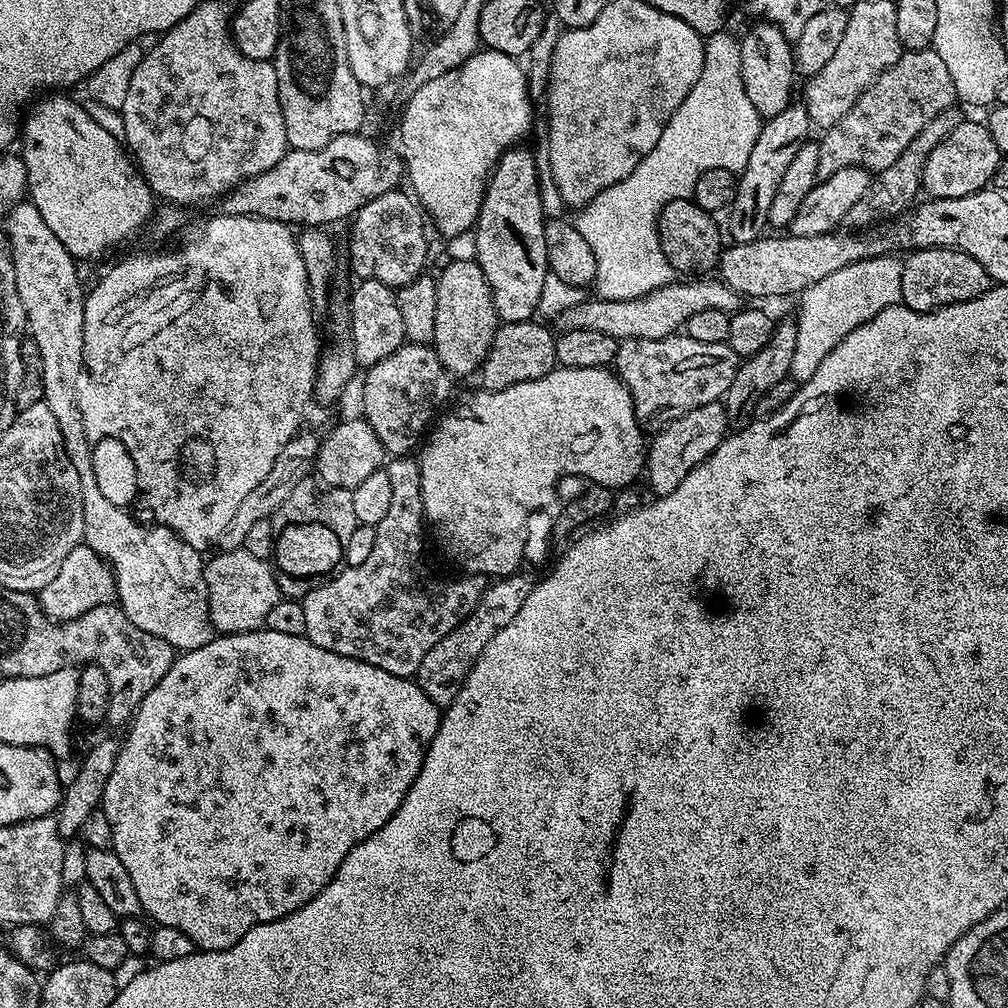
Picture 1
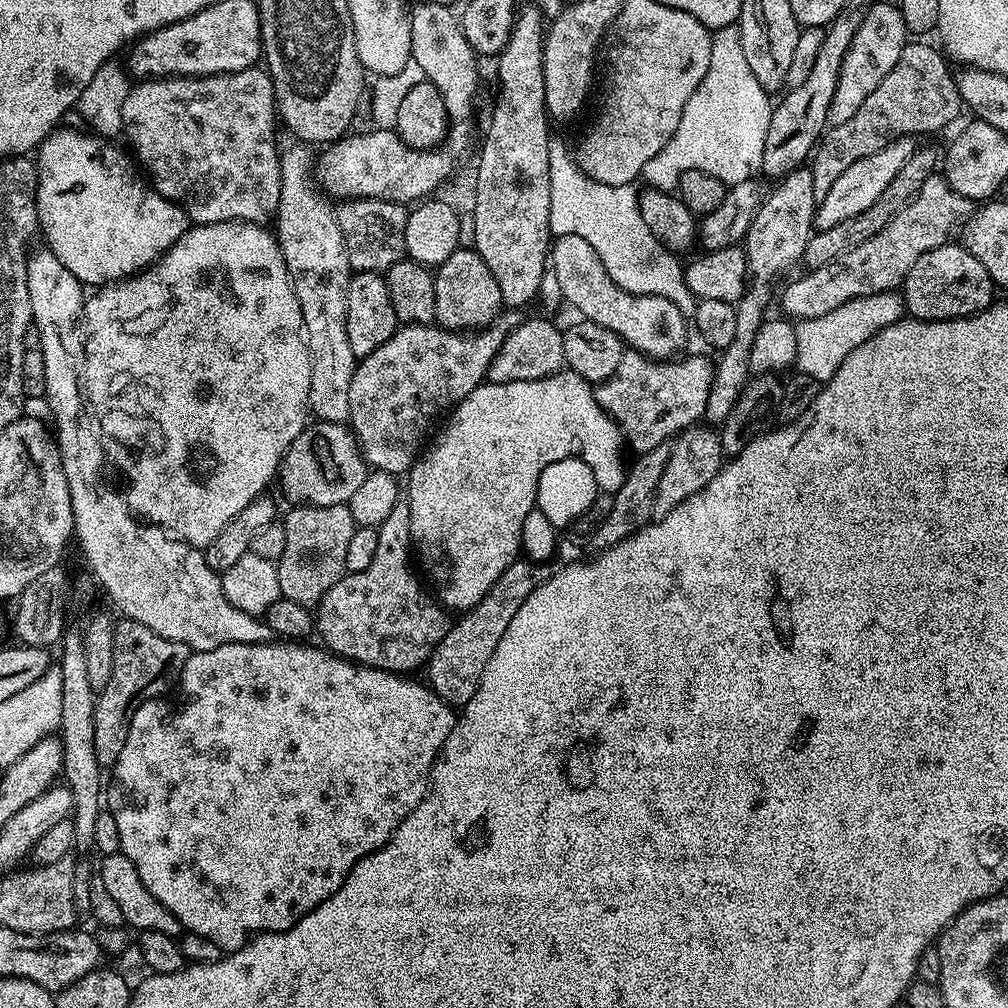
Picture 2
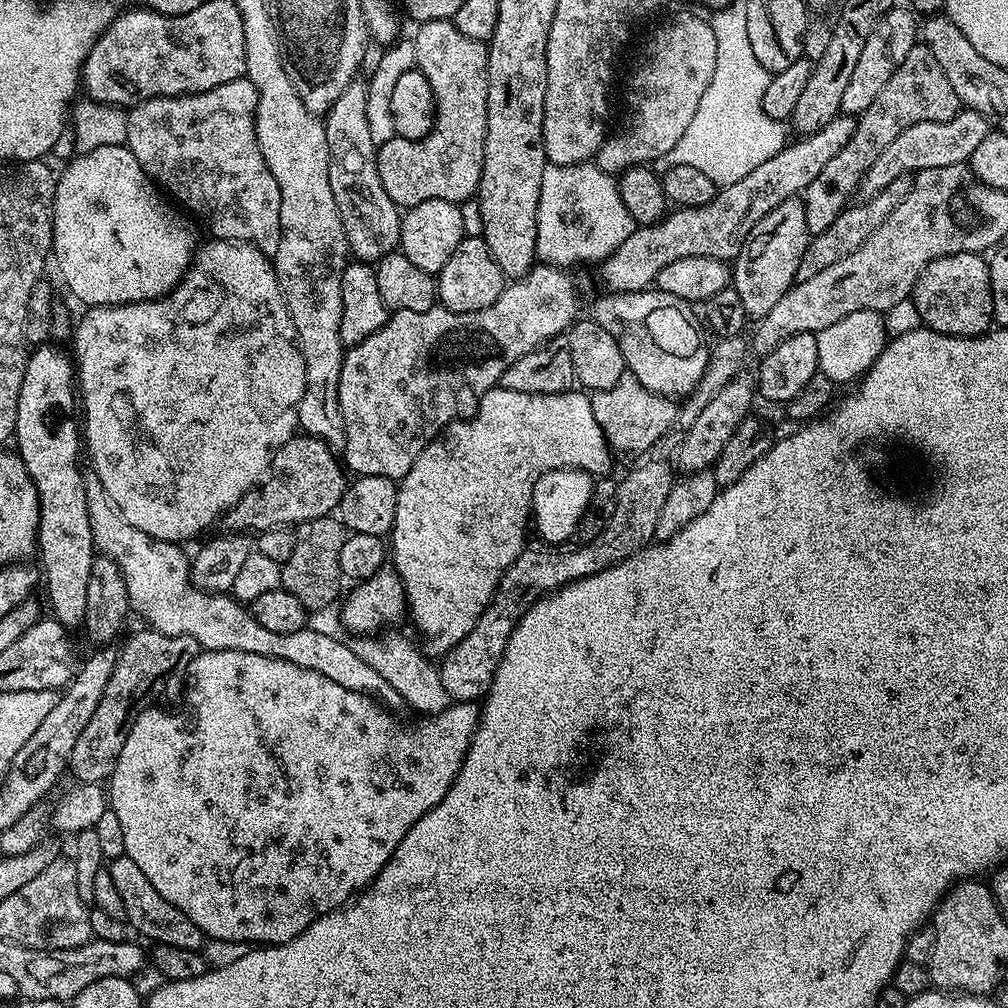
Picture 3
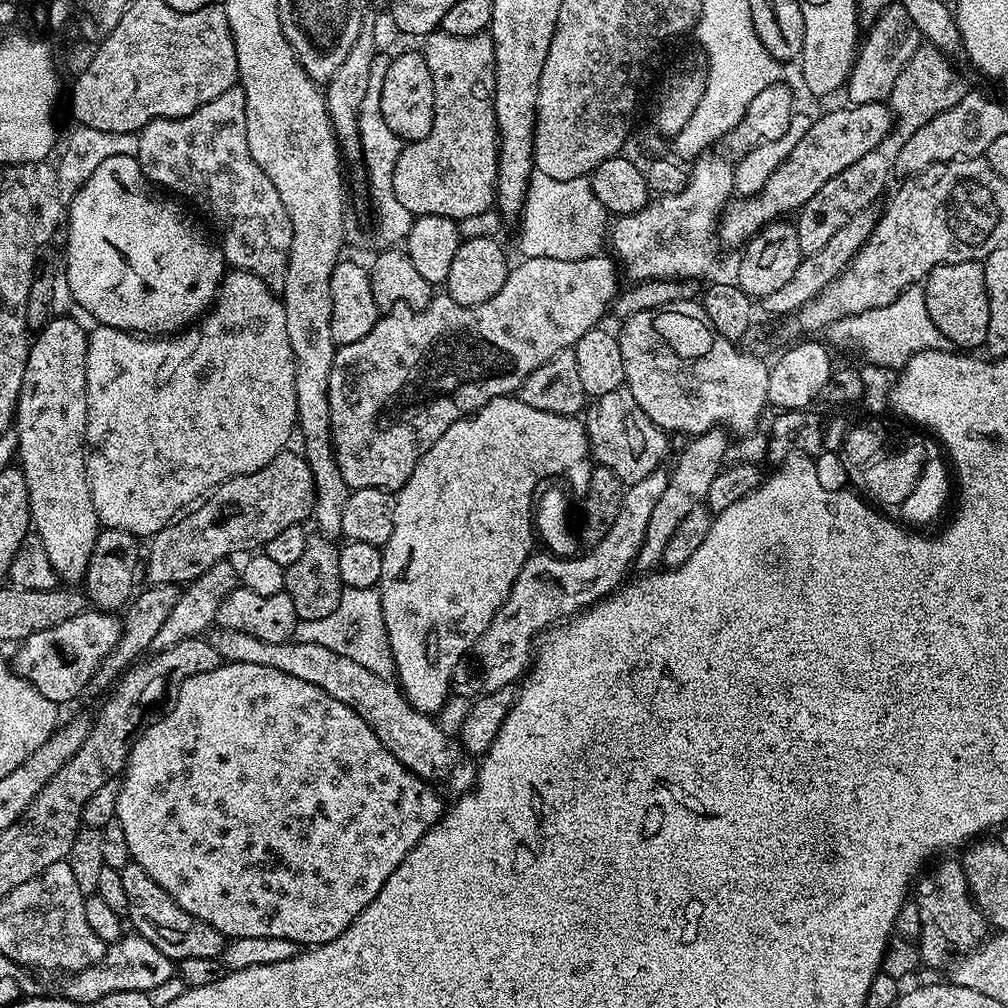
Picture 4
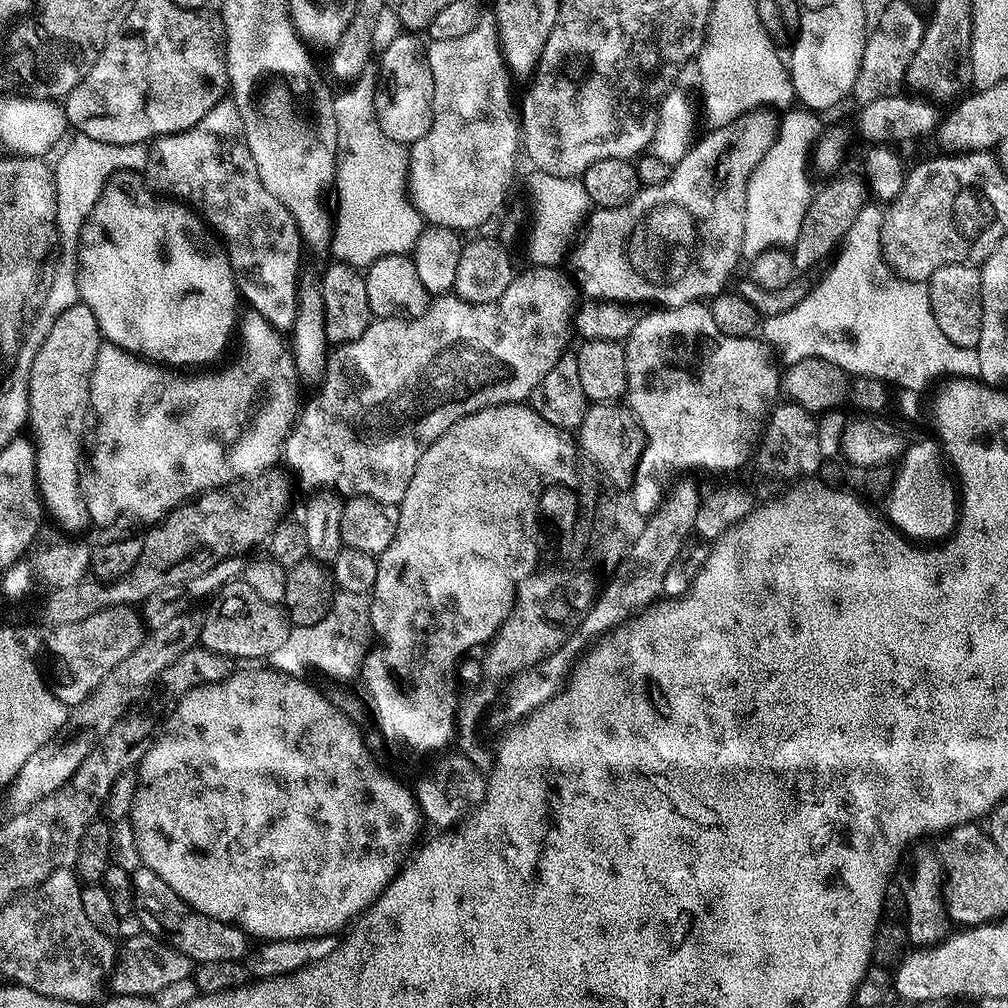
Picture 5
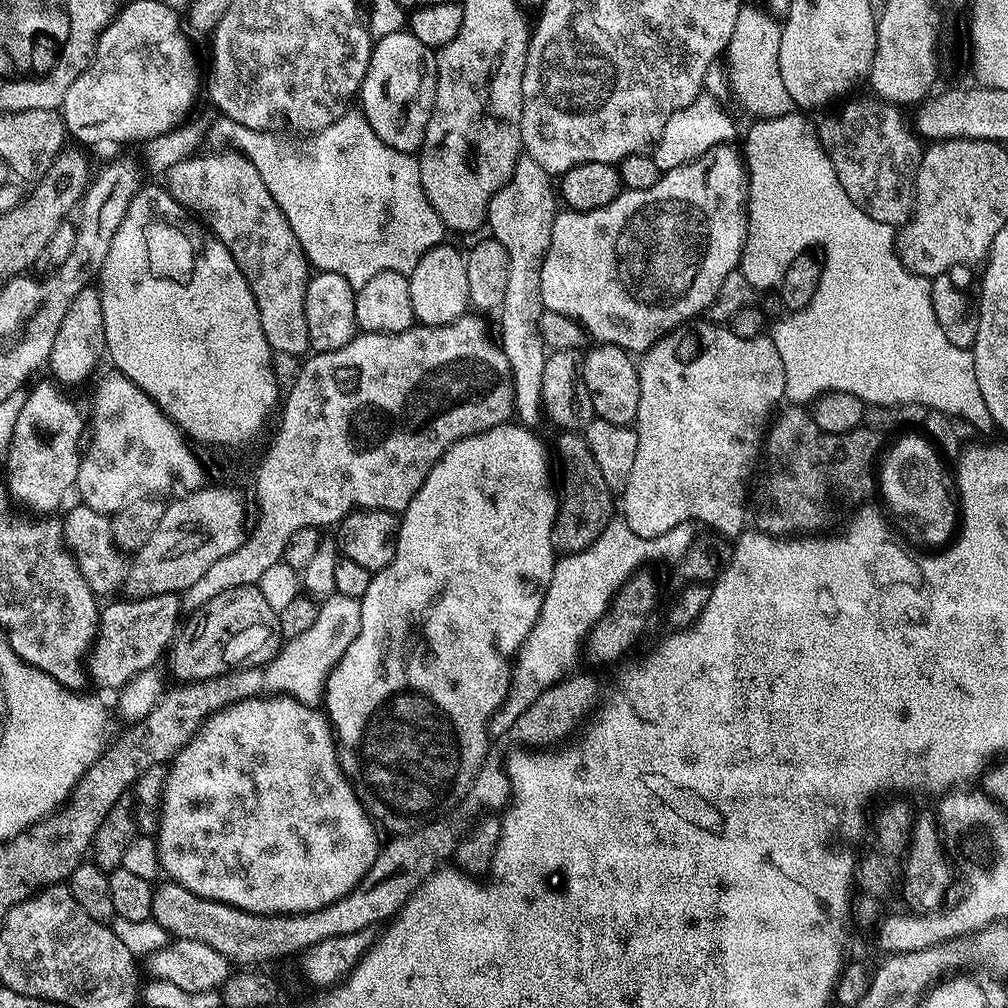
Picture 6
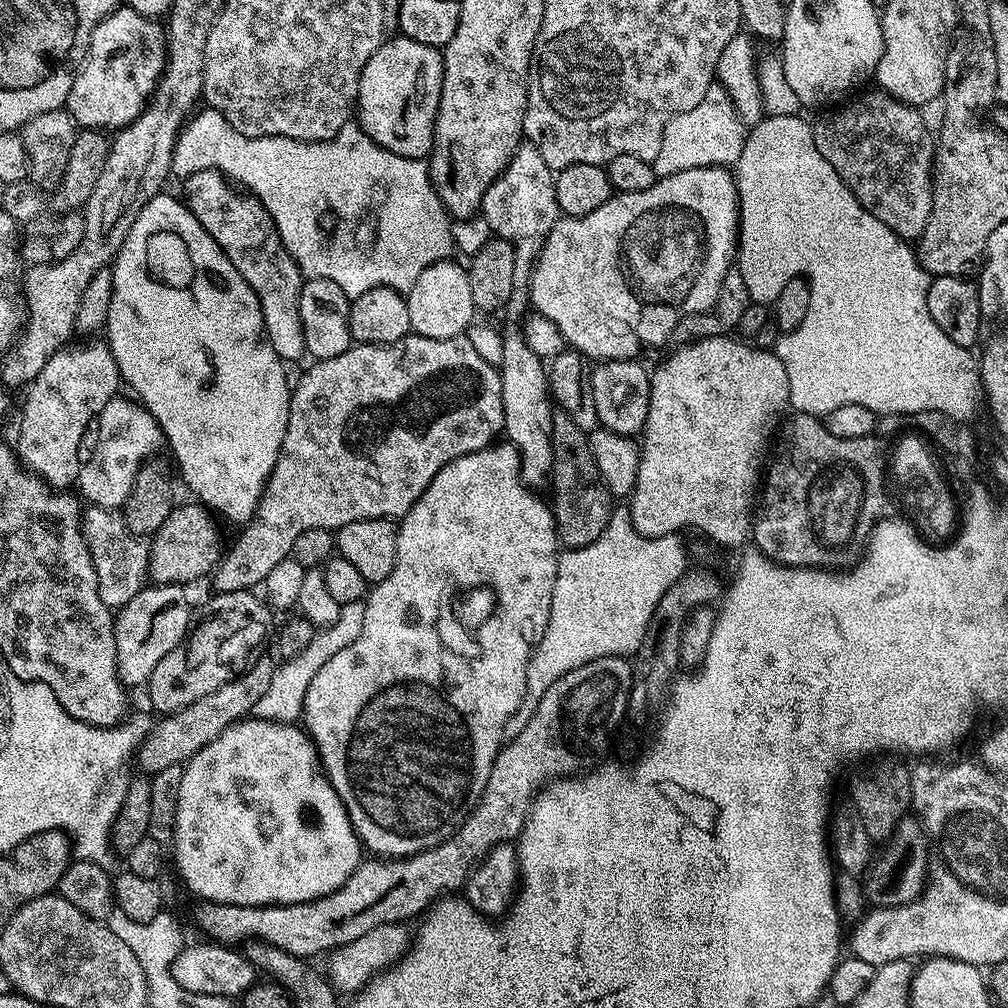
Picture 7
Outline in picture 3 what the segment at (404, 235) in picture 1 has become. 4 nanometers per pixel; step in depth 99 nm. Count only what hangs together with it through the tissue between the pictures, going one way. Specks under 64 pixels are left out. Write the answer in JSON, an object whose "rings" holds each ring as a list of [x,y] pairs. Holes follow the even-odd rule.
{"rings":[[[360,78],[352,80],[338,96],[338,102],[323,113],[322,119],[330,150],[330,191],[334,193],[334,206],[338,206],[342,218],[342,230],[346,230],[349,253],[357,261],[375,262],[400,248],[402,209],[386,194],[386,186],[382,186],[382,178],[378,178],[377,145],[364,139],[370,134],[370,121],[366,119],[367,97],[367,83]],[[340,136],[361,136],[361,140],[340,144]]]}

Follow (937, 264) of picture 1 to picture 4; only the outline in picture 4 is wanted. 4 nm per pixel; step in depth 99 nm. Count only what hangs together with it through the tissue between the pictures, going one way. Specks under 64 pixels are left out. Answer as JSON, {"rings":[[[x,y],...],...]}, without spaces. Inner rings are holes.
{"rings":[[[967,260],[957,264],[940,264],[933,272],[928,273],[922,287],[926,298],[926,310],[930,310],[934,326],[938,326],[949,345],[960,350],[980,350],[976,348],[983,349],[987,345],[990,302],[983,263]]]}

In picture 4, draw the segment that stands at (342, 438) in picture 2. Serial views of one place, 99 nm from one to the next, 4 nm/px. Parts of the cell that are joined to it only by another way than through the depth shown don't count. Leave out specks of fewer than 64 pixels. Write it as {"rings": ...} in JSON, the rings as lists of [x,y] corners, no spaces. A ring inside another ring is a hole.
{"rings":[[[292,451],[279,452],[269,464],[250,474],[231,476],[225,484],[218,485],[211,495],[151,537],[149,544],[152,545],[149,546],[148,552],[146,548],[146,563],[142,568],[143,575],[144,572],[148,575],[147,583],[187,585],[206,570],[210,570],[210,566],[214,566],[218,561],[235,557],[235,552],[248,554],[253,550],[263,549],[264,544],[270,542],[274,534],[278,534],[278,530],[286,530],[286,526],[304,524],[312,516],[312,507],[316,504],[316,482],[308,461],[299,451]]]}

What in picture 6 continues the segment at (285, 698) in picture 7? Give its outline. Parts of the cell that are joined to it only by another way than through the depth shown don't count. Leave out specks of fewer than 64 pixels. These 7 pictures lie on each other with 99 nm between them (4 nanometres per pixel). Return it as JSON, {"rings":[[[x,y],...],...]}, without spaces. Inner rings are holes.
{"rings":[[[332,593],[320,604],[318,618],[303,634],[288,640],[273,660],[266,664],[263,682],[272,694],[291,695],[303,704],[317,707],[324,696],[329,674],[339,664],[342,655],[361,632],[361,604],[359,600]]]}

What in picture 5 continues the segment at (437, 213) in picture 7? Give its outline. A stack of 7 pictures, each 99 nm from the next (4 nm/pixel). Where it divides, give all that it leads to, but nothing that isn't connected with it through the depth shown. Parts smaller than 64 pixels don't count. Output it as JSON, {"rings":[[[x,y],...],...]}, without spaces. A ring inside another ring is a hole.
{"rings":[[[369,66],[361,70],[355,77],[352,88],[337,95],[332,101],[334,118],[336,119],[336,214],[334,210],[334,227],[331,229],[330,247],[337,261],[348,264],[357,270],[366,270],[378,258],[386,258],[390,254],[409,255],[413,251],[418,238],[423,234],[426,221],[420,211],[412,205],[412,197],[408,190],[408,153],[405,145],[386,138],[382,126],[376,121],[374,98],[376,97],[375,67]]]}

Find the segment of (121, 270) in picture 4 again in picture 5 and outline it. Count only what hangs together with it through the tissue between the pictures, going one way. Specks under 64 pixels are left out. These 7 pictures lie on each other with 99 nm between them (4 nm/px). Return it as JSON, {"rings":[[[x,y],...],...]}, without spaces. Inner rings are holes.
{"rings":[[[118,172],[109,178],[93,212],[89,214],[84,224],[78,251],[80,253],[80,298],[83,304],[90,306],[90,310],[94,310],[94,318],[98,318],[101,337],[107,343],[157,366],[167,366],[172,370],[184,370],[180,368],[196,370],[199,369],[196,368],[199,364],[214,363],[227,350],[232,336],[234,340],[234,333],[238,328],[238,317],[241,315],[242,297],[239,288],[236,287],[236,275],[233,274],[228,261],[227,247],[213,235],[207,223],[191,207],[171,198],[161,198],[137,173]]]}

